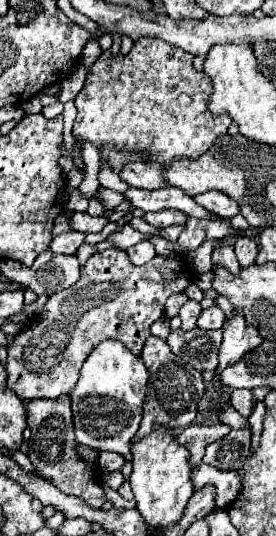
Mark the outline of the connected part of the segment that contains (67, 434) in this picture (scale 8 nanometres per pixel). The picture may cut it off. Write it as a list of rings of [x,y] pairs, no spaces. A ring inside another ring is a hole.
[[[61,395],[57,399],[33,399],[29,401],[29,427],[31,427],[31,439],[29,439],[29,459],[35,465],[39,475],[45,475],[57,485],[63,493],[81,497],[91,507],[101,507],[105,503],[105,493],[95,477],[91,473],[93,469],[77,457],[73,451],[75,435],[73,435],[73,421],[71,421],[71,397]]]

